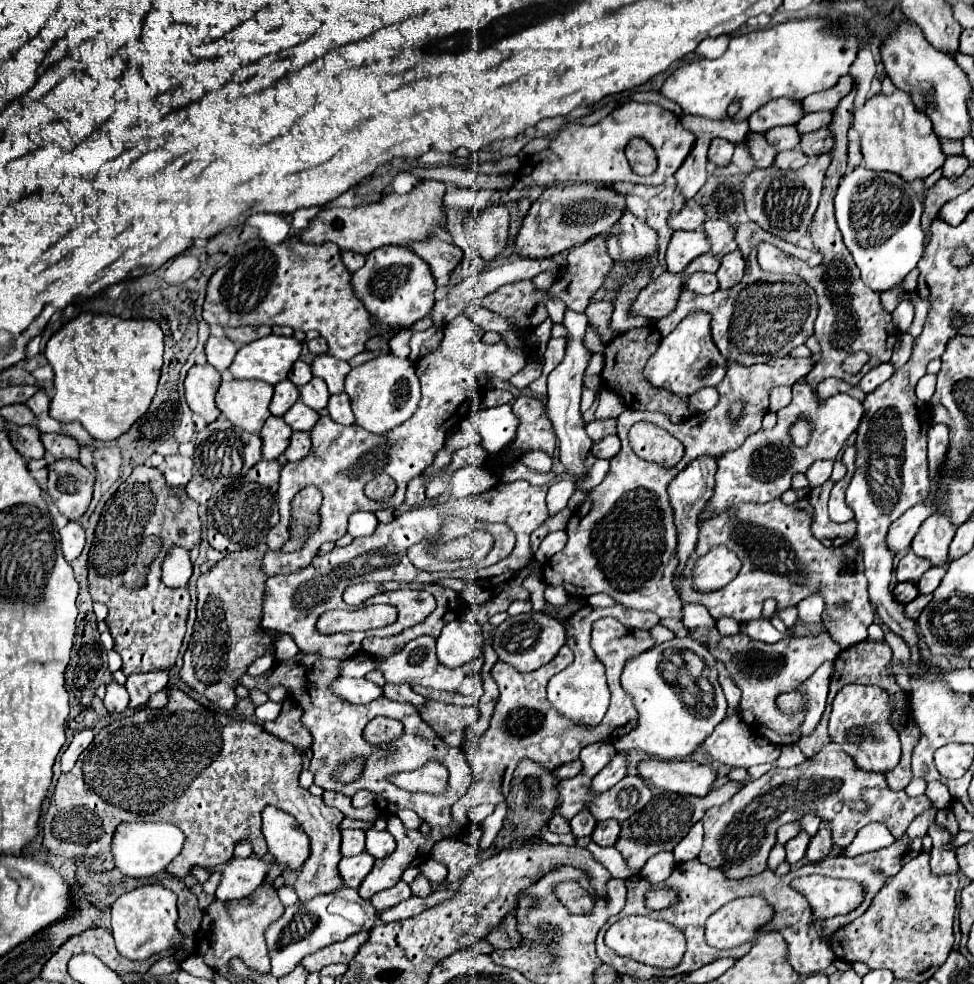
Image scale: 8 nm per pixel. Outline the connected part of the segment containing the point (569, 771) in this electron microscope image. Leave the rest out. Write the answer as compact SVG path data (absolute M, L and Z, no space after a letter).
M574 760L572 764L564 764L564 768L558 768L558 772L554 772L558 778L574 778L582 772L582 762L580 760Z

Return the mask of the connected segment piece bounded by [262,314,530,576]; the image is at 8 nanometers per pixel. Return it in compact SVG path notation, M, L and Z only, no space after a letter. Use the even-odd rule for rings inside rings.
M460 314L452 324L444 326L444 340L432 356L426 356L418 362L418 378L422 384L422 400L418 404L418 410L412 418L408 418L400 428L394 428L392 432L384 436L376 436L372 432L364 432L358 424L352 426L340 426L330 416L322 416L316 426L310 430L312 434L312 454L306 456L300 462L288 462L282 468L280 474L280 486L278 486L278 508L280 508L280 522L268 532L266 544L268 544L268 556L264 556L264 572L268 576L274 574L288 574L294 570L304 568L312 562L312 558L318 554L320 546L324 542L336 542L346 534L348 516L356 510L368 510L376 512L378 508L386 508L386 502L376 502L366 498L364 486L380 472L390 474L396 480L396 492L390 498L392 508L398 508L404 502L404 488L406 484L416 478L428 464L432 464L436 452L442 450L448 430L454 426L454 414L458 408L468 400L468 396L476 390L478 380L510 380L514 374L518 374L530 354L528 350L512 350L504 342L498 344L484 344L482 342L484 330L474 324L468 316ZM308 484L316 486L322 494L322 506L318 510L320 522L316 532L310 534L310 538L304 542L304 546L292 554L280 552L280 546L290 540L290 520L292 520L292 500L294 496L306 488Z

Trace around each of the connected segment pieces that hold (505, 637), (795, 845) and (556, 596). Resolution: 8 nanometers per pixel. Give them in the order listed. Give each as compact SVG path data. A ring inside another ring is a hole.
M524 612L518 616L506 618L496 630L494 630L494 650L502 662L508 662L510 666L518 668L520 672L532 672L540 666L548 664L558 650L566 644L566 628L556 618L550 618L542 612Z
M800 832L798 836L794 836L790 842L786 842L786 860L790 864L800 862L804 858L804 854L806 854L808 844L810 844L810 834Z
M546 586L546 600L552 604L552 606L562 606L570 600L570 596L564 592L562 586Z

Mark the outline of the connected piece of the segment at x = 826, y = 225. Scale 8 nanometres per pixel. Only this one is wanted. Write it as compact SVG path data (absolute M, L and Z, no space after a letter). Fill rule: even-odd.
M852 90L834 110L836 112L836 120L830 126L832 134L836 136L836 148L832 152L832 164L828 168L828 176L824 180L824 190L822 190L822 198L820 198L820 206L816 212L816 220L812 222L810 228L810 236L814 240L816 250L824 256L822 264L812 268L808 276L804 276L804 280L816 290L818 294L818 304L820 304L820 314L816 320L816 332L814 336L820 340L822 344L822 360L816 364L816 368L810 372L810 376L806 378L806 384L816 392L818 384L826 378L840 378L846 380L850 386L858 386L860 378L872 370L874 366L888 362L892 356L892 348L898 342L900 332L896 334L896 326L892 324L892 316L884 312L882 304L880 304L880 294L872 292L870 288L864 286L864 282L860 280L860 272L848 252L848 248L842 242L842 234L836 226L836 218L834 218L834 194L838 190L838 184L842 180L842 176L848 172L846 166L846 132L850 128L850 120L852 120L852 100L854 100L856 90ZM864 350L870 354L870 362L864 366L864 372L852 376L846 374L842 370L842 362L848 354Z

